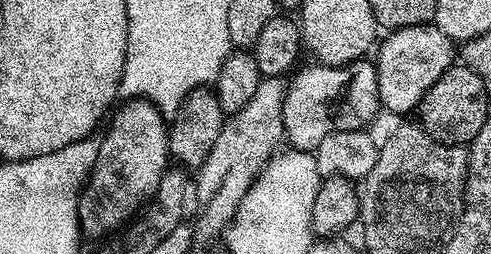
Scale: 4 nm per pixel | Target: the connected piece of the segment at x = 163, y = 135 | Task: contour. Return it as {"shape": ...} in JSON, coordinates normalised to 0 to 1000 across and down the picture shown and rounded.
{"shape":[[[259,390],[253,402],[251,417],[248,409],[240,417],[244,429],[218,528],[202,555],[202,606],[161,783],[161,894],[171,937],[210,933],[226,913],[232,921],[244,894],[257,890],[314,780],[320,736],[344,661],[340,594],[344,492],[334,449],[326,445],[310,398]]]}

